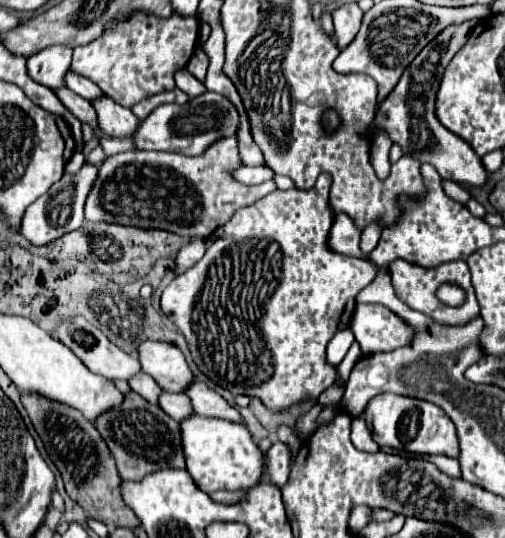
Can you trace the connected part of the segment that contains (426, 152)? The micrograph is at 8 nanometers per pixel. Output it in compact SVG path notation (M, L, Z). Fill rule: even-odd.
M478 20L464 22L460 26L450 26L442 30L404 70L400 82L394 86L390 96L380 102L376 116L368 128L372 136L378 132L386 132L394 144L402 148L404 154L414 156L418 162L428 162L432 164L442 178L452 178L456 184L472 184L472 186L484 186L488 180L488 172L484 170L484 164L480 156L466 144L462 138L446 130L436 114L434 114L434 100L436 100L436 90L442 80L446 64L452 60L452 56L466 44L468 32L476 26Z

